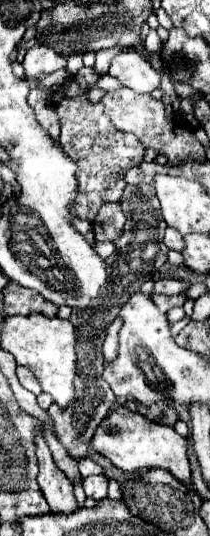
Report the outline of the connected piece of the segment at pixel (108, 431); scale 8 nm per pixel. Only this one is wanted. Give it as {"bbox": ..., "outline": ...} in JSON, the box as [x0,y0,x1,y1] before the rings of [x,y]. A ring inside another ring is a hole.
{"bbox":[91,406,193,488],"outline":[[[117,406],[107,418],[103,418],[99,428],[95,430],[91,446],[125,472],[137,472],[141,468],[163,468],[171,472],[187,488],[193,488],[189,440],[179,436],[171,426],[155,424],[143,418],[139,412],[131,412],[125,406]]]}

